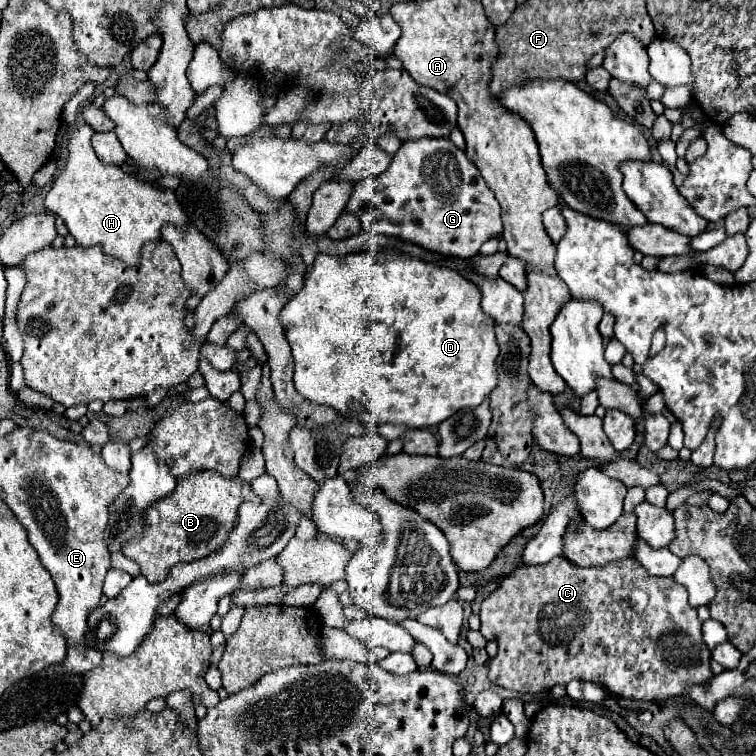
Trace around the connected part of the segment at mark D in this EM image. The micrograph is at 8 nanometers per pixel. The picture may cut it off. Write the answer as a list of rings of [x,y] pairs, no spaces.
[[[359,251],[351,253],[345,257],[331,257],[325,253],[319,253],[313,269],[305,277],[305,287],[285,305],[281,311],[281,323],[285,327],[287,341],[291,345],[293,357],[295,357],[295,387],[297,391],[311,403],[327,405],[333,407],[339,415],[345,419],[357,421],[357,423],[371,425],[409,425],[413,429],[429,429],[451,415],[455,415],[461,409],[473,409],[481,405],[497,387],[497,355],[499,355],[499,345],[495,337],[495,323],[489,319],[489,315],[483,313],[481,309],[481,295],[477,295],[477,287],[469,287],[461,275],[453,275],[451,269],[443,267],[433,267],[427,265],[421,259],[401,255],[397,251]]]

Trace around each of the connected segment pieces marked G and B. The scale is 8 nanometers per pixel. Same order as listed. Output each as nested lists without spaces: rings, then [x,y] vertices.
[[[449,139],[403,143],[387,171],[353,187],[345,211],[355,217],[369,215],[365,229],[371,233],[399,237],[423,249],[463,259],[475,257],[479,247],[503,229],[493,191],[489,191],[481,171]]]
[[[195,471],[183,477],[171,495],[149,505],[143,533],[139,539],[131,539],[121,551],[125,557],[139,563],[141,575],[145,575],[149,583],[161,583],[175,565],[193,563],[217,551],[237,523],[239,505],[249,497],[253,497],[253,489],[239,477],[227,479],[215,471]]]

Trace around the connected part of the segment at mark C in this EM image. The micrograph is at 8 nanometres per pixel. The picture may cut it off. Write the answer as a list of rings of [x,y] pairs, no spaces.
[[[563,557],[551,559],[545,565],[517,567],[511,575],[503,577],[503,581],[499,583],[499,587],[493,593],[489,593],[483,599],[479,615],[481,615],[481,633],[487,639],[495,639],[499,645],[497,655],[489,663],[489,681],[493,681],[495,685],[501,685],[505,689],[511,689],[511,691],[531,693],[531,695],[545,693],[547,689],[551,689],[557,683],[567,685],[573,679],[581,679],[581,681],[591,681],[591,683],[601,683],[607,689],[611,689],[623,697],[653,701],[653,699],[661,699],[661,697],[679,697],[685,693],[687,685],[703,683],[711,677],[709,649],[705,647],[705,643],[701,639],[701,621],[697,619],[697,611],[693,607],[689,607],[689,603],[687,603],[687,591],[679,583],[675,583],[671,577],[649,575],[649,571],[645,567],[641,567],[641,563],[637,563],[633,557],[611,561],[603,567],[577,567],[573,561],[567,561]]]

